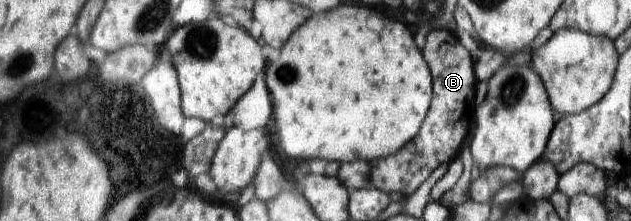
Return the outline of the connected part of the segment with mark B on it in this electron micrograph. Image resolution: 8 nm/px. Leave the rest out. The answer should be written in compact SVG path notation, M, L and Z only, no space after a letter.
M434 28L426 35L424 59L433 79L433 96L419 132L402 149L382 159L370 161L371 187L386 193L412 195L443 163L452 163L470 138L476 109L473 57L452 29Z

